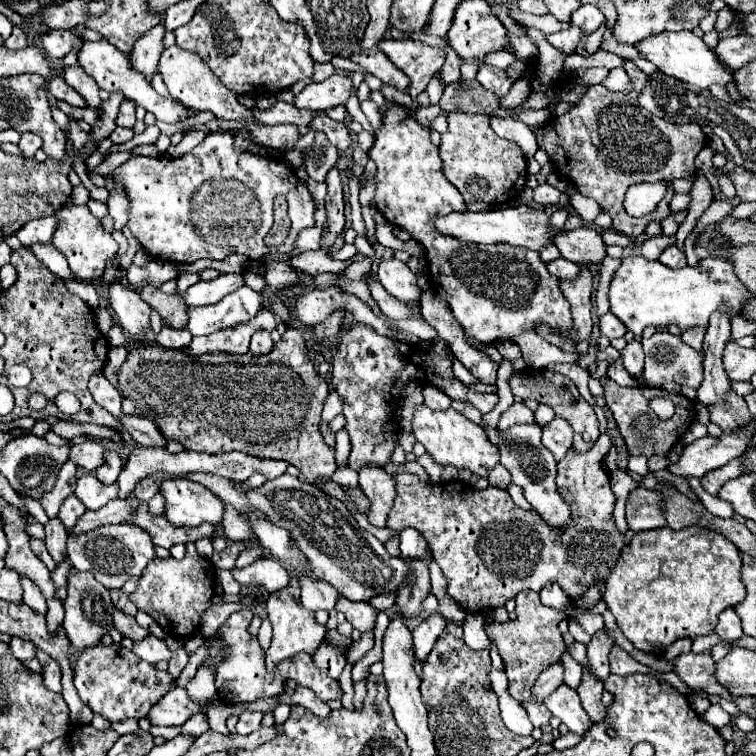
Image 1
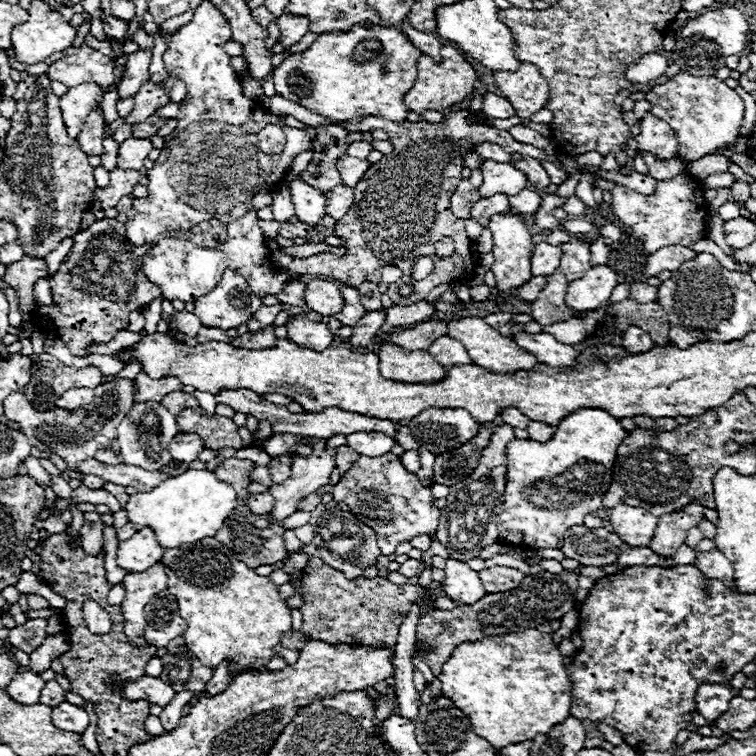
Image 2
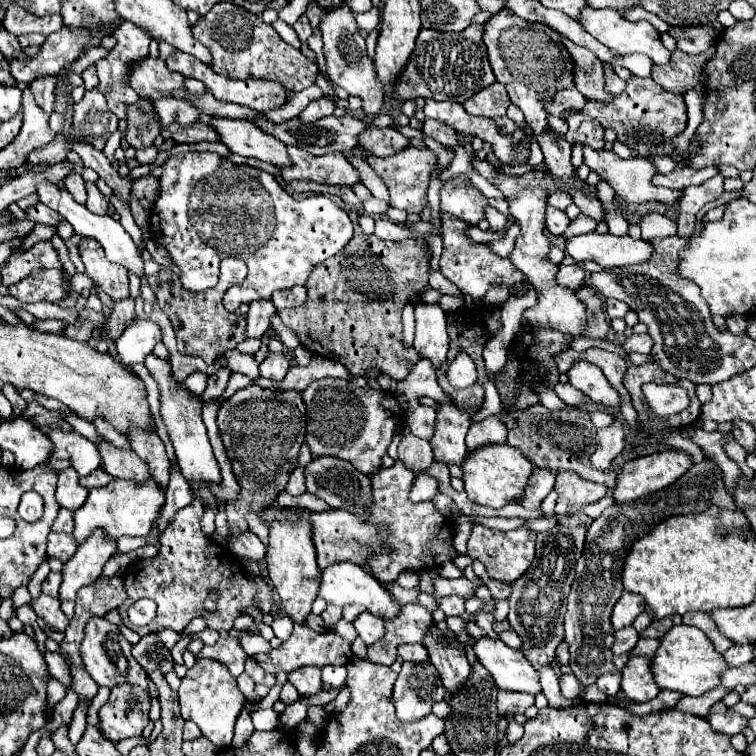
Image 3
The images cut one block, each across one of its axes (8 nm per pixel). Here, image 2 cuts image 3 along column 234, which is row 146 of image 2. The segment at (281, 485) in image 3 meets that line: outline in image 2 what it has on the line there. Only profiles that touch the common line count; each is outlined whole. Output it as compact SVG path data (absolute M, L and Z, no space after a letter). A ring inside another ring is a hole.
M456 110L444 114L442 122L390 122L380 116L366 116L366 118L352 118L342 122L348 132L352 130L374 130L382 128L388 132L388 142L394 146L392 154L382 156L380 162L372 164L368 172L362 176L362 180L354 186L354 204L348 210L348 214L336 222L334 236L344 238L344 246L350 250L346 258L334 256L334 254L314 254L308 258L294 258L294 262L288 266L288 270L300 272L300 274L312 274L312 276L332 276L340 282L348 284L362 284L364 280L370 280L374 284L380 282L380 274L384 266L398 266L404 276L388 286L388 294L394 304L416 304L418 300L426 298L426 294L436 288L438 284L454 284L454 282L466 282L474 278L476 272L476 258L472 250L472 242L466 234L464 220L456 218L450 210L450 198L456 190L458 182L462 180L462 168L464 168L464 156L468 152L474 152L476 144L492 142L502 146L508 154L520 152L537 160L554 162L560 170L568 174L596 174L604 180L610 180L614 184L622 184L630 190L636 190L640 194L652 194L656 180L650 174L640 174L632 170L630 174L620 174L614 170L604 170L600 166L580 168L574 157L565 158L564 155L547 155L544 150L534 148L532 145L520 144L512 138L510 132L498 130L486 122L478 122L476 114L466 110ZM442 238L452 238L456 244L456 250L448 258L436 256L434 244ZM418 256L430 256L436 262L436 272L432 272L428 278L412 282L412 260ZM402 284L414 284L414 294L410 298L402 298L396 294L396 290Z

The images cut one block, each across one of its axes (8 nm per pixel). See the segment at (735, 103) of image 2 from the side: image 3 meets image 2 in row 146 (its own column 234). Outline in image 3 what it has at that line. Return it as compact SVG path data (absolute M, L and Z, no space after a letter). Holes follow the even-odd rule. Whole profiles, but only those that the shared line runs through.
M196 660L196 664L182 678L178 696L182 718L192 720L200 728L202 736L206 736L214 746L228 748L244 696L236 686L236 678L224 668L224 664L218 664L216 660Z

